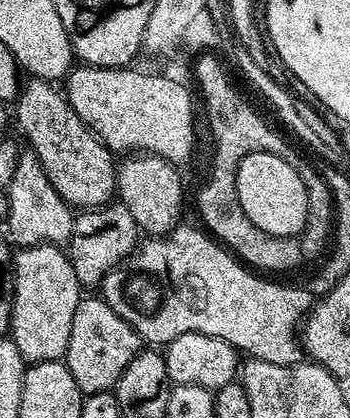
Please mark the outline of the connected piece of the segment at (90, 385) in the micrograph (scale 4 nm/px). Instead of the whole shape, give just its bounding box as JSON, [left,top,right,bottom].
[65,297,141,396]

